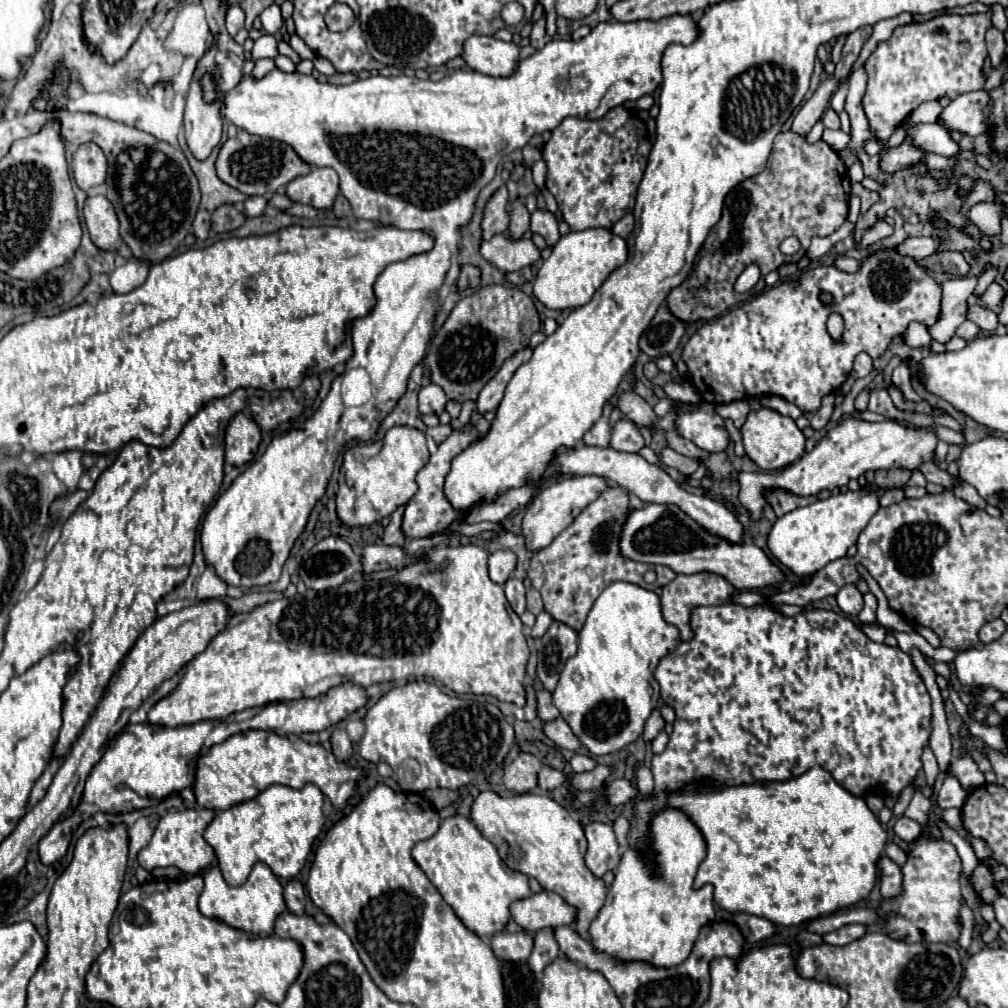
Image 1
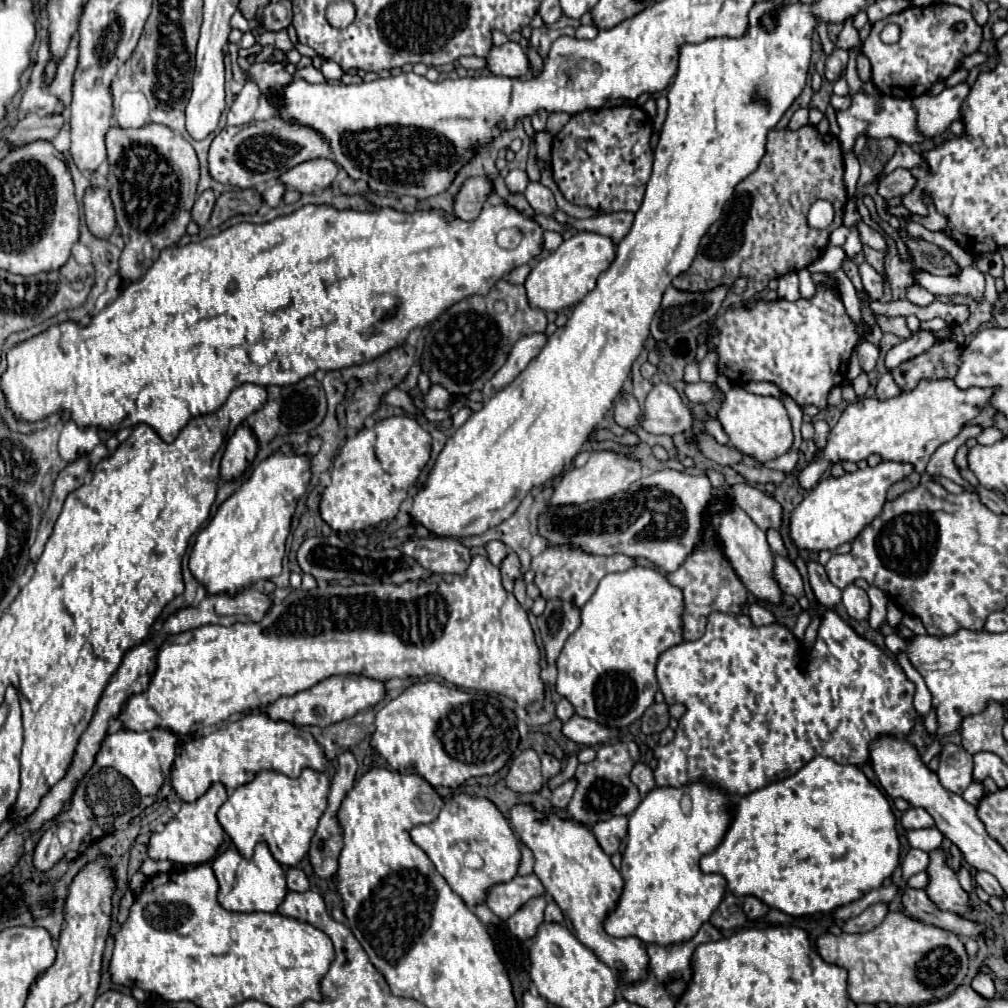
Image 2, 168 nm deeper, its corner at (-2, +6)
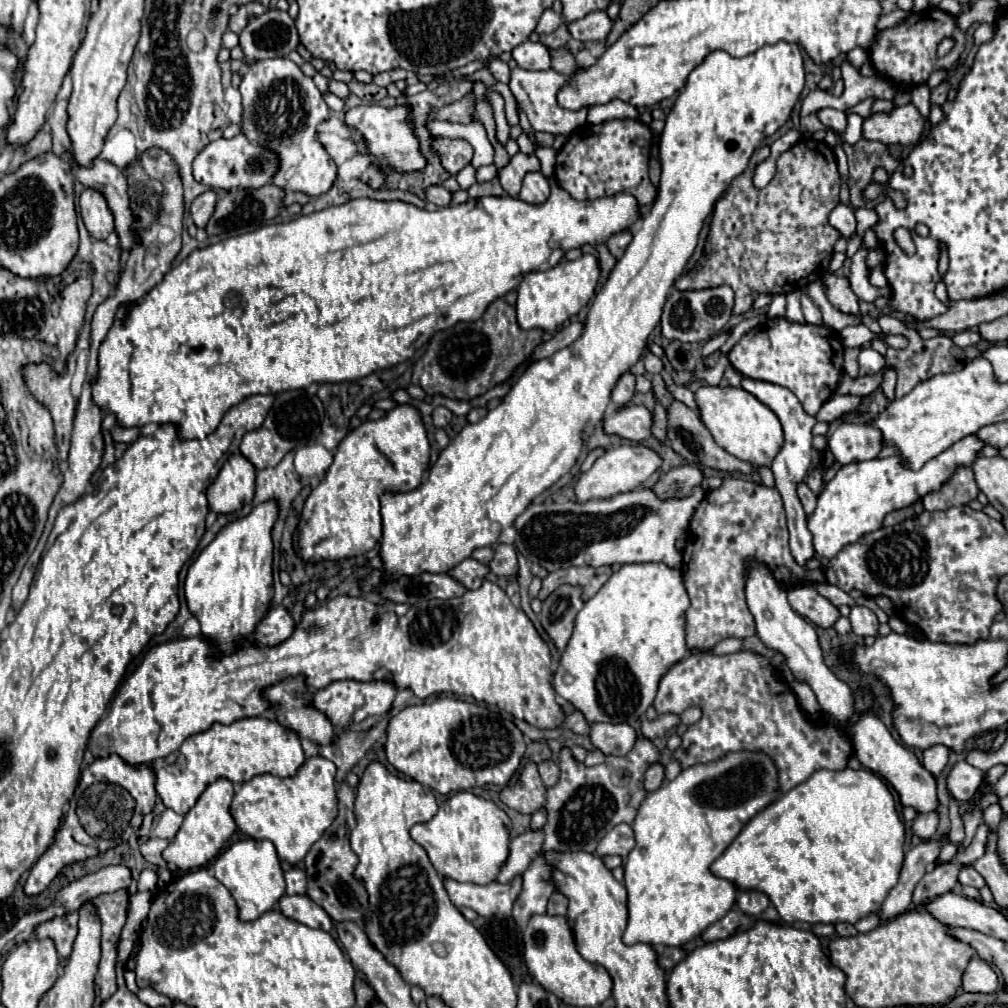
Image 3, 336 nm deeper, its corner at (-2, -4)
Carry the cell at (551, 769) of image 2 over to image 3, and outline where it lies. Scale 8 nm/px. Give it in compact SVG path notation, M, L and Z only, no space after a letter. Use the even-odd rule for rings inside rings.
M547 760L547 762L541 762L539 764L539 774L543 778L543 784L549 788L549 786L555 786L557 780L559 780L559 766L553 762L553 760Z

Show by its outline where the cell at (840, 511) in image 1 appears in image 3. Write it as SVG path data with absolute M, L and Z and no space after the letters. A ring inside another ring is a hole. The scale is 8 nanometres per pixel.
M975 434L965 436L963 440L959 440L959 444L953 444L949 450L929 460L919 472L905 468L899 456L873 458L841 466L835 478L825 484L823 492L817 498L817 508L807 520L817 556L833 558L843 546L857 542L869 532L875 532L889 512L907 508L921 500L925 494L941 490L941 486L959 468L971 466L977 460L983 446L983 440L979 440Z

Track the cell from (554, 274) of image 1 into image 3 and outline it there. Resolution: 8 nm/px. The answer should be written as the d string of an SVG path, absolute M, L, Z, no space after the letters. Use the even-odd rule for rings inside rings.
M583 254L573 262L563 260L545 272L529 272L517 288L517 324L523 330L541 328L545 332L555 332L559 326L563 326L563 322L567 322L581 308L587 306L587 302L595 294L597 280L599 264L597 258L593 258L591 254Z

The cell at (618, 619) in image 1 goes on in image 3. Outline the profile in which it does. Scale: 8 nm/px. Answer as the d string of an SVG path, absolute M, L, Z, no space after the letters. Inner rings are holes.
M663 562L625 564L601 586L601 590L585 602L575 618L573 636L561 656L561 664L553 676L553 688L559 696L581 710L589 724L593 722L625 722L635 724L653 704L663 674L687 656L685 644L685 612L689 596L683 586L679 568Z

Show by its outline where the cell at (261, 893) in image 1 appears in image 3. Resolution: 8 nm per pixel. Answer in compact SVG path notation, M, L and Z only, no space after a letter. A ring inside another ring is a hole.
M245 838L245 840L233 842L227 850L223 850L215 858L213 876L233 894L239 906L241 920L257 920L263 912L273 910L279 898L285 894L285 880L283 880L279 856L275 846L269 840Z

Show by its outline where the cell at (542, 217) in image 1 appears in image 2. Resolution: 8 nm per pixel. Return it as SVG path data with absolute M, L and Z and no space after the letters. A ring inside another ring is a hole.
M529 182L527 190L525 190L525 198L531 204L531 208L535 212L543 214L543 216L551 216L557 210L553 192L547 186L539 184L539 182Z

